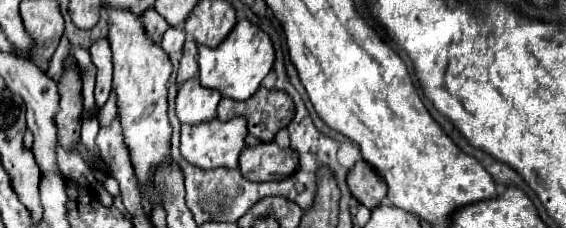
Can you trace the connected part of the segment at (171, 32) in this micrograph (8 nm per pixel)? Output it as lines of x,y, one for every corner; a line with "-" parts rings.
176,25
176,27
168,27
168,29
166,29
166,33
164,33
160,45
164,47
166,53
172,55
172,53
180,53
180,51
182,51
184,39
186,39
184,29
182,29
180,25

